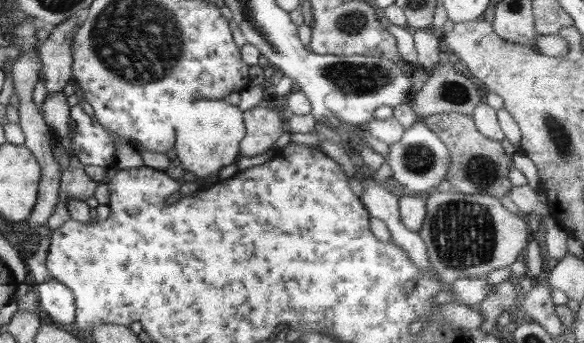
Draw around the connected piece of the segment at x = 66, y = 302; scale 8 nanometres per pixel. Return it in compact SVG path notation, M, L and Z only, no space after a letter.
M50 279L34 286L38 305L46 310L53 322L72 324L75 322L75 296L64 283Z

